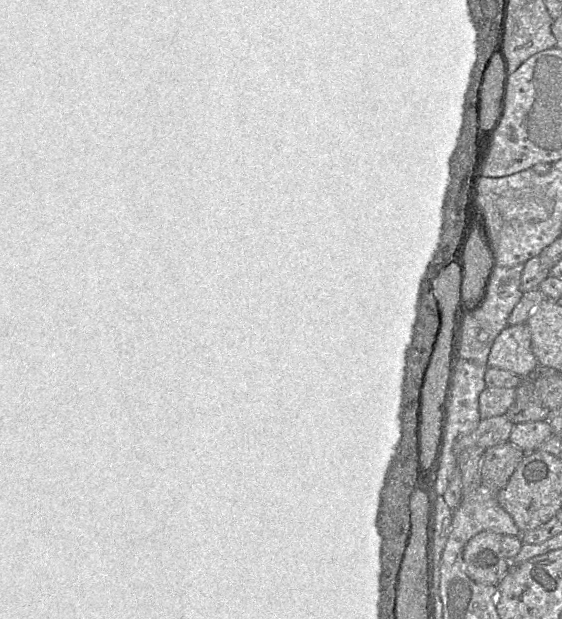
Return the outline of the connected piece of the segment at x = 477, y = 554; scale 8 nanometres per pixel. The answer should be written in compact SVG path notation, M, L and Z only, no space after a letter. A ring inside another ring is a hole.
M482 531L466 544L463 551L464 567L474 581L498 584L510 570L511 561L502 553L503 536L493 531Z

